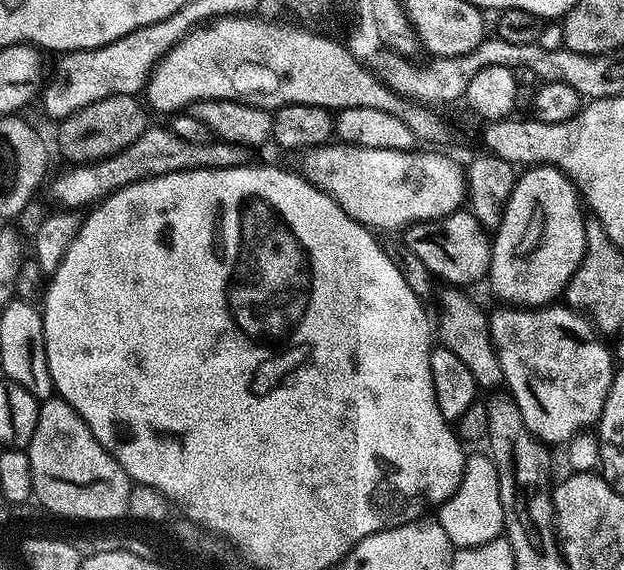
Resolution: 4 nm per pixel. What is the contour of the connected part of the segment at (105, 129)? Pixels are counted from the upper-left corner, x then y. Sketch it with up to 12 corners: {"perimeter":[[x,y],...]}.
{"perimeter":[[132,95],[103,97],[56,124],[73,165],[127,149],[147,126]]}

